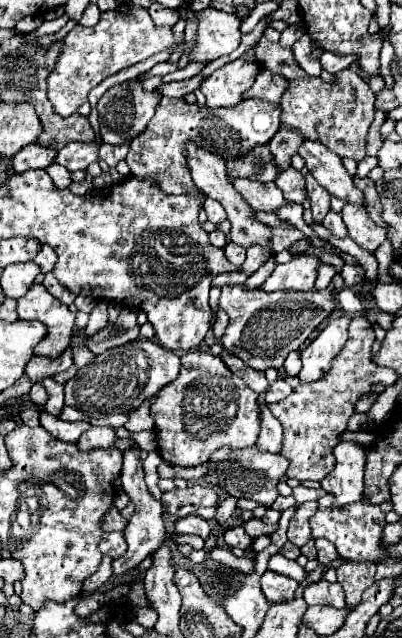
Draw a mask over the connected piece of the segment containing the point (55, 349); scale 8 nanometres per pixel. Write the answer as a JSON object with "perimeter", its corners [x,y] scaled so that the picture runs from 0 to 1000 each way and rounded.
{"perimeter":[[[82,445],[72,458],[42,470],[42,492],[47,498],[97,502],[122,517],[102,539],[92,539],[92,558],[147,561],[172,545],[177,520],[187,514],[187,492],[127,464],[107,445]]]}

